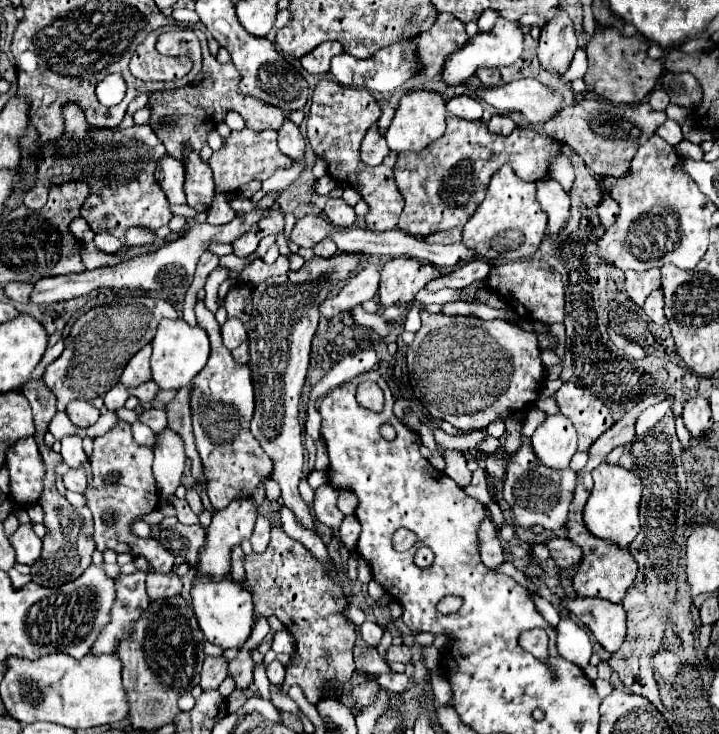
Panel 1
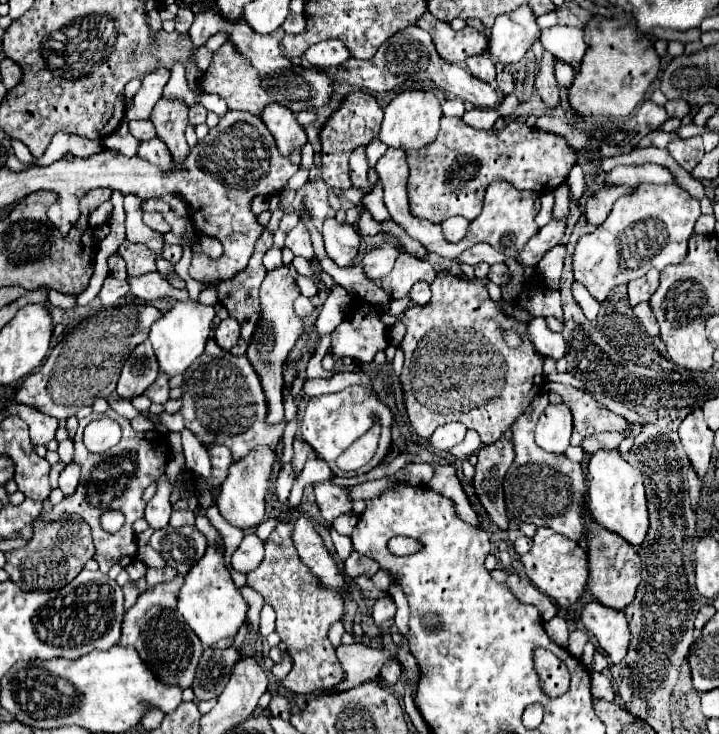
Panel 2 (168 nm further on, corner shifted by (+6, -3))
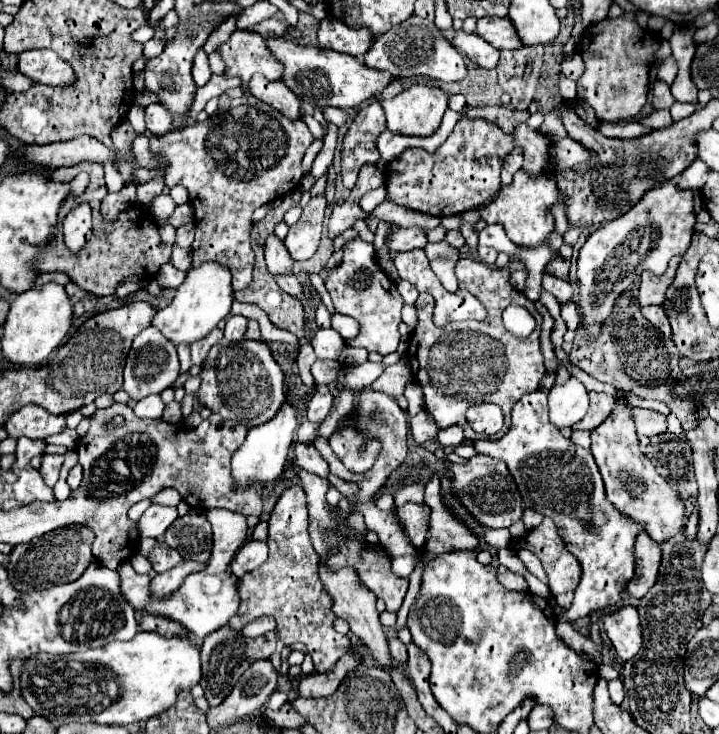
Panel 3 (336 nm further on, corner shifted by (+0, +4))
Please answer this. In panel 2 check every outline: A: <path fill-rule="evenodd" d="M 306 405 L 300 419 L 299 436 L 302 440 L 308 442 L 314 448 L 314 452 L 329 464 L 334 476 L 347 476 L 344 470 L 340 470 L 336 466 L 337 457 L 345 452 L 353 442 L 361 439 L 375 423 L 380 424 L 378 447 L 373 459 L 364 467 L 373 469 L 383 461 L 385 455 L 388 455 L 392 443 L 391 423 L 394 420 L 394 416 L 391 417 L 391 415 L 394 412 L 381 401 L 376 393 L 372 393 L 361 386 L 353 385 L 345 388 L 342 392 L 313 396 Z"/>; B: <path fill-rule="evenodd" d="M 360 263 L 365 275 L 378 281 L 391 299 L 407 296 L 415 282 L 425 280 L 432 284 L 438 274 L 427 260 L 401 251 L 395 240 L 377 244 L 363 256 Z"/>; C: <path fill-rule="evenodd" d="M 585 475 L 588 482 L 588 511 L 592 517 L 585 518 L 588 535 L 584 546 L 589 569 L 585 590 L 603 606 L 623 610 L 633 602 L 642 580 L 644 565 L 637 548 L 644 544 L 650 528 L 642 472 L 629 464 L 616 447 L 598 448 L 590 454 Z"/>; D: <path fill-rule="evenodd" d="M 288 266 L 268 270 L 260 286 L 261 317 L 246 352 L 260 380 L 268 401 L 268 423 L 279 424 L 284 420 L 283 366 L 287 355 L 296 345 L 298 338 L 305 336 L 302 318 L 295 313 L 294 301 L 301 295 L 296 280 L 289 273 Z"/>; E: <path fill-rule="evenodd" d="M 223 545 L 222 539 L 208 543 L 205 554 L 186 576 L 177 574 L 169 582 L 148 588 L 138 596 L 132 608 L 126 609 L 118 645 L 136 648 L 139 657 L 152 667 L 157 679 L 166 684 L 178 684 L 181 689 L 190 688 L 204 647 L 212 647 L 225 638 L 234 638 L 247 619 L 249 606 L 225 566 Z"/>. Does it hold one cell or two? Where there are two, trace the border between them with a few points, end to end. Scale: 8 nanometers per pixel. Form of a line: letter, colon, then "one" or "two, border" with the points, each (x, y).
A: one
B: two, border (402, 251), (396, 257), (393, 267), (378, 281)
C: two, border (591, 520), (618, 533), (636, 548)
D: one
E: two, border (184, 576), (177, 596), (177, 611), (202, 643), (203, 647)

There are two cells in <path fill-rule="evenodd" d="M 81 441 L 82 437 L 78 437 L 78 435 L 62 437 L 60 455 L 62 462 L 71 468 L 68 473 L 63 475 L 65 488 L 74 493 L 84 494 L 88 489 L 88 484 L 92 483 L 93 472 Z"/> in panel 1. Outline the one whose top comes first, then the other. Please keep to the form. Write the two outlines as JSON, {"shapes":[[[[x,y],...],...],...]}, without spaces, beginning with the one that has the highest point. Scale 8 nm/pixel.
{"shapes":[[[[66,435],[62,437],[61,442],[61,458],[62,462],[69,465],[70,468],[83,468],[86,472],[88,484],[92,483],[93,472],[91,463],[87,459],[83,446],[81,445],[82,437],[78,435]]],[[[71,468],[63,475],[63,484],[68,491],[84,494],[88,489],[88,479],[83,468]]]]}

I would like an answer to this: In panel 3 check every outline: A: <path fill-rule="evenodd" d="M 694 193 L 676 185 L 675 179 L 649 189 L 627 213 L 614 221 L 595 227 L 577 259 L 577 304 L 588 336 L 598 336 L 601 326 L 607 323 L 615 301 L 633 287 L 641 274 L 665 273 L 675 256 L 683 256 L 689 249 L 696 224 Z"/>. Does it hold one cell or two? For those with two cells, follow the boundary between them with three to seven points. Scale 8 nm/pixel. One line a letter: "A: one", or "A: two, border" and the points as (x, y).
A: one

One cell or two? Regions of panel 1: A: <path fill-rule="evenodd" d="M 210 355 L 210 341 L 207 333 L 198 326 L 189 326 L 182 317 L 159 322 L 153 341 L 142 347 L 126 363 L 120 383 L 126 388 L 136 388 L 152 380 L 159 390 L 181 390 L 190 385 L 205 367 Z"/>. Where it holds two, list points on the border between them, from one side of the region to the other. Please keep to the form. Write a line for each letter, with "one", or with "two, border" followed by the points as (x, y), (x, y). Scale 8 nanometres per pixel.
A: two, border (150, 343), (149, 367), (152, 379)

